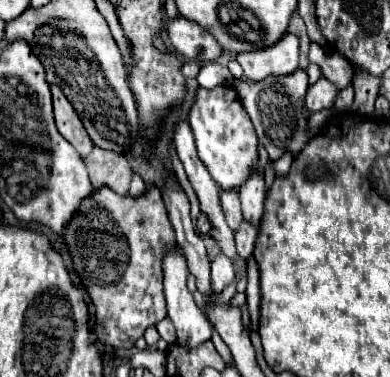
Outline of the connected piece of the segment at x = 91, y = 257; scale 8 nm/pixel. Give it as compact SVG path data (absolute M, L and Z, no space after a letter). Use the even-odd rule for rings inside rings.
M149 184L145 194L139 194L137 198L121 198L119 194L113 194L109 186L101 186L99 190L83 198L77 214L65 224L61 238L69 250L75 274L83 282L83 288L95 306L93 334L103 344L131 350L149 326L159 324L167 316L161 262L165 254L175 246L175 230L169 224L159 188L155 184Z

